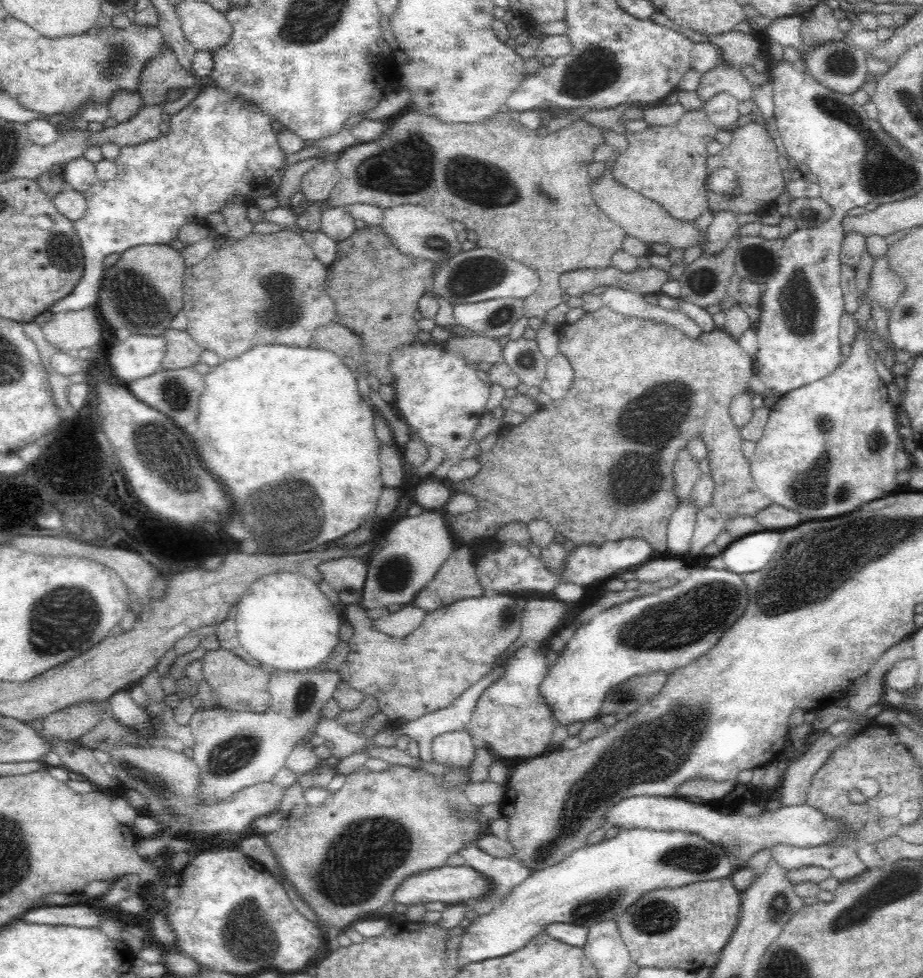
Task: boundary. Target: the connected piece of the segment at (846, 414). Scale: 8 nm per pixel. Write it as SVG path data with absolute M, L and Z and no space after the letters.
M864 250L860 264L855 267L855 286L861 293L858 309L854 314L856 324L862 330L857 332L849 357L828 376L791 390L781 395L770 408L769 418L761 440L757 443L749 468L754 482L772 502L796 511L802 522L816 518L834 518L865 507L873 500L882 499L897 487L895 455L902 446L898 434L896 410L890 402L893 390L879 377L875 365L868 355L866 323L871 318L871 306L867 300L869 280L874 259Z

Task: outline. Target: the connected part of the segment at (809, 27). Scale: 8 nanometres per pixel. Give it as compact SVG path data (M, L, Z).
M826 3L815 6L811 18L804 20L801 25L802 41L808 47L821 45L826 41L844 41L846 34L839 29L839 20L834 17Z

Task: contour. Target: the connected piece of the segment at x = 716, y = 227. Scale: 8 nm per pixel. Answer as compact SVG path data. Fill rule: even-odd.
M725 210L714 214L709 225L706 243L703 245L704 255L715 255L726 248L728 241L735 236L738 225L738 214Z

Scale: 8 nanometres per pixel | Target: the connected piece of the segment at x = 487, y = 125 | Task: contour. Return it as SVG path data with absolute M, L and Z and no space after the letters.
M409 110L406 114L406 112L402 111L402 116L400 118L396 118L396 120L389 120L387 122L386 130L384 130L384 134L380 136L380 138L376 138L376 140L372 140L370 142L364 142L364 143L358 143L356 142L351 147L348 147L344 149L343 151L338 154L334 161L337 164L338 170L340 171L341 177L338 181L338 184L334 187L334 190L330 192L329 200L326 204L322 204L322 210L326 210L330 207L335 206L342 206L342 205L348 205L348 204L373 204L374 206L379 206L380 208L387 209L396 205L403 205L403 204L417 204L425 206L428 210L432 212L439 212L440 214L443 214L444 216L448 217L452 221L460 221L462 222L468 229L473 230L478 235L478 241L477 246L487 249L494 249L495 251L499 252L500 254L506 255L507 257L513 258L514 260L521 262L522 264L529 266L530 269L536 271L538 273L538 277L540 277L540 286L538 286L538 290L534 292L534 294L531 294L530 296L527 296L524 301L524 314L528 318L532 318L532 316L536 316L536 318L542 319L544 314L548 312L549 310L552 310L552 308L558 306L562 301L562 295L561 288L559 287L559 280L561 274L564 274L565 272L571 271L571 270L578 270L583 268L606 268L611 265L612 262L612 255L615 252L618 252L618 250L622 250L622 242L624 241L624 238L627 238L627 235L624 233L624 230L621 228L620 225L618 225L617 222L614 222L613 220L610 220L608 218L608 215L604 214L604 211L598 207L598 204L596 204L596 201L594 201L594 197L592 197L592 191L590 191L590 178L588 174L589 164L592 164L593 160L593 154L594 151L597 149L598 145L604 144L604 137L602 137L602 131L599 126L592 125L588 122L586 122L584 119L577 120L574 124L568 126L568 127L562 127L561 129L558 129L557 131L551 132L547 135L538 135L536 131L530 130L526 128L522 123L518 122L516 119L510 118L507 114L504 114L502 112L495 112L493 115L490 115L489 117L486 117L485 119L482 119L480 122L473 122L473 123L449 123L449 122L442 122L438 118L434 118L433 116L426 115L424 113L420 113L418 111L412 111Z

